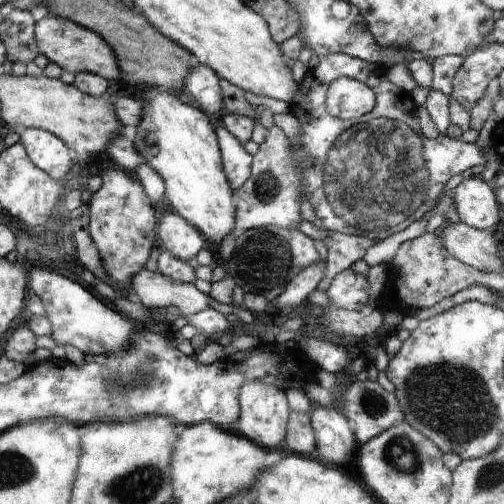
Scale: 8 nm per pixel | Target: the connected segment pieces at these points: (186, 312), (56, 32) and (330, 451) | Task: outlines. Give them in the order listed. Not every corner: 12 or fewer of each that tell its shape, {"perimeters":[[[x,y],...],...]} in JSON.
{"perimeters":[[[157,271],[132,278],[132,297],[149,308],[174,306],[184,317],[216,301],[193,283]],[[50,13],[35,17],[39,54],[63,71],[121,78],[96,31]],[[331,406],[309,413],[318,458],[346,462],[356,444]]]}

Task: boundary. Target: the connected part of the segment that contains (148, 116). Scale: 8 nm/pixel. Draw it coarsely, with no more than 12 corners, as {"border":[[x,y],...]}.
{"border":[[149,88],[136,150],[214,245],[235,191],[204,112]]}

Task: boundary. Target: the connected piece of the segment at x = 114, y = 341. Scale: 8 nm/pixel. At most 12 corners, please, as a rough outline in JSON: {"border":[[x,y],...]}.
{"border":[[59,272],[32,273],[58,346],[118,354],[130,322]]}

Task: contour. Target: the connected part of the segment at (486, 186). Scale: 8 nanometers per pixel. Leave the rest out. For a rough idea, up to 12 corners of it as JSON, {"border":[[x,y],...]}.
{"border":[[462,179],[452,194],[460,221],[492,231],[503,218],[492,183]]}

